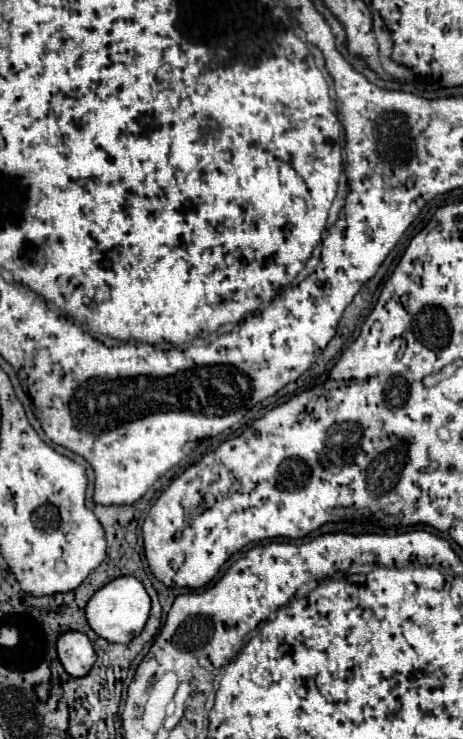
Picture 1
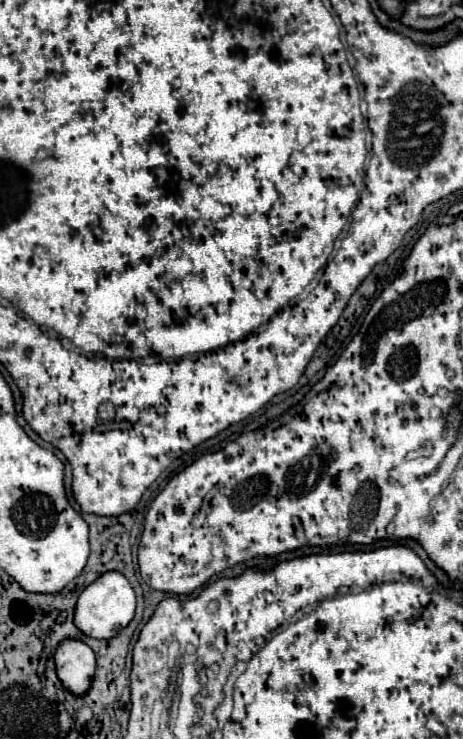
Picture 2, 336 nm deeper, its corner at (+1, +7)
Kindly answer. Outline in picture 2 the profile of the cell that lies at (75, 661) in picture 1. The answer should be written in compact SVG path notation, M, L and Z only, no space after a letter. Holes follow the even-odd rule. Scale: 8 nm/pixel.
M65 639L55 651L57 677L73 695L85 695L95 675L95 653L77 639Z

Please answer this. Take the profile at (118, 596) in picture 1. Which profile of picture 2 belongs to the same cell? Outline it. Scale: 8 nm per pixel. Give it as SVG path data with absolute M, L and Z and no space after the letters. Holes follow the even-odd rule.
M109 571L103 573L103 577L99 577L97 581L93 581L77 599L77 607L75 607L75 625L87 633L87 637L93 639L111 639L115 637L121 629L125 629L129 625L129 621L135 615L135 593L129 585L129 581L117 573L117 571Z

